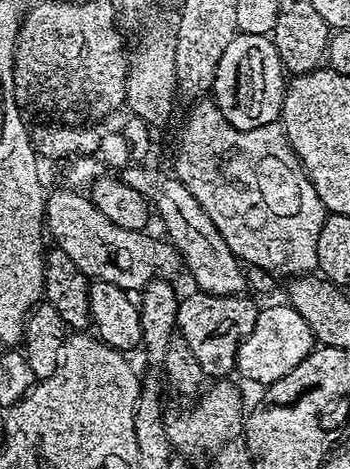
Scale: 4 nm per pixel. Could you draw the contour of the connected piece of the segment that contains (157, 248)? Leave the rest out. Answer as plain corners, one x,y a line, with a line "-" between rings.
64,188
48,195
45,199
45,225
48,233
53,234
56,249
67,252
71,256
73,263
79,267
79,272
83,272
90,280
107,281
109,284
117,285
119,289
128,292
140,292
145,289
145,285
152,282
154,278
164,278
166,280
176,279
177,273
182,273
183,261
180,254
173,247
172,241
164,240
160,242
157,238
152,238
149,232
139,230
128,230
119,228
119,224
111,224
99,208
84,193
73,188

